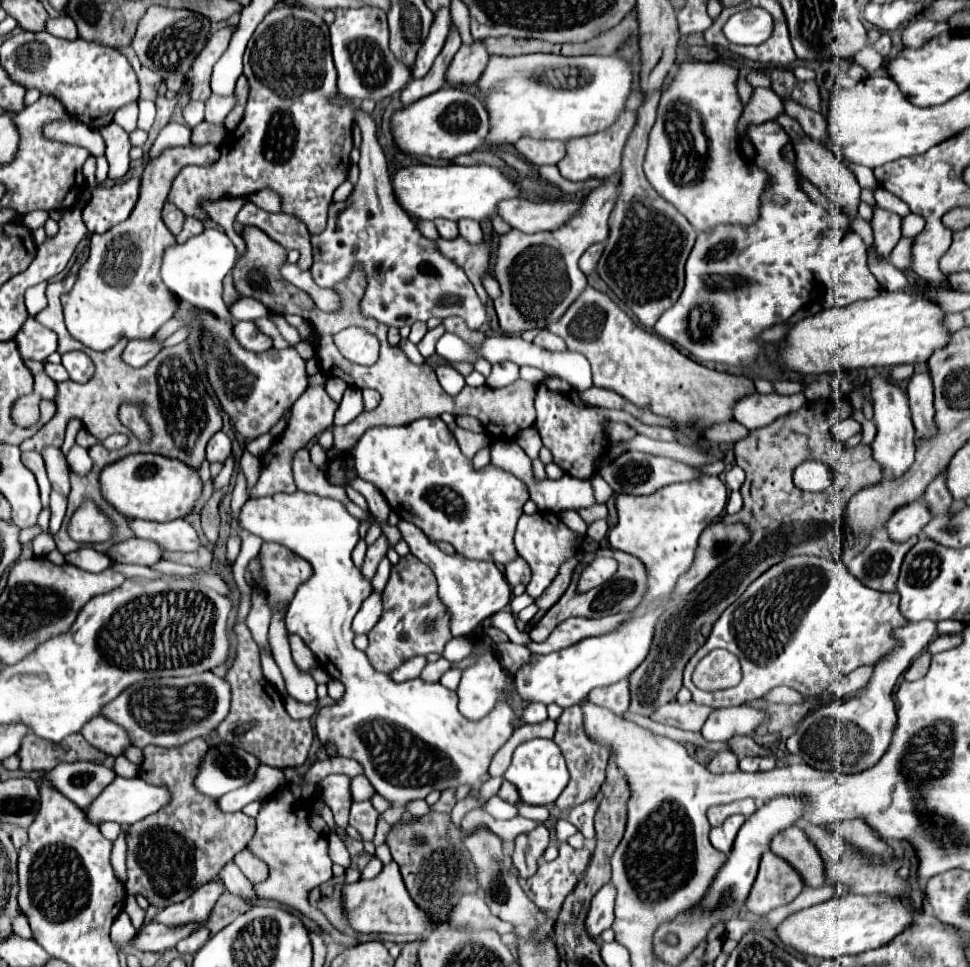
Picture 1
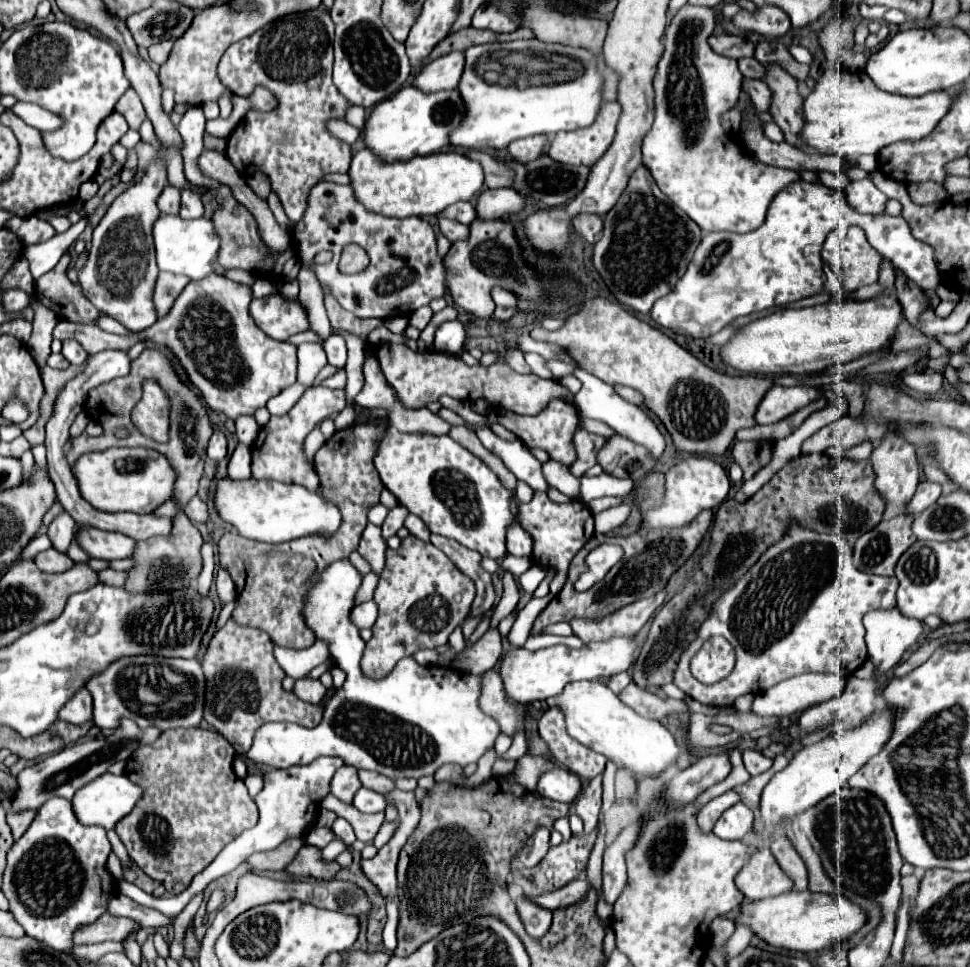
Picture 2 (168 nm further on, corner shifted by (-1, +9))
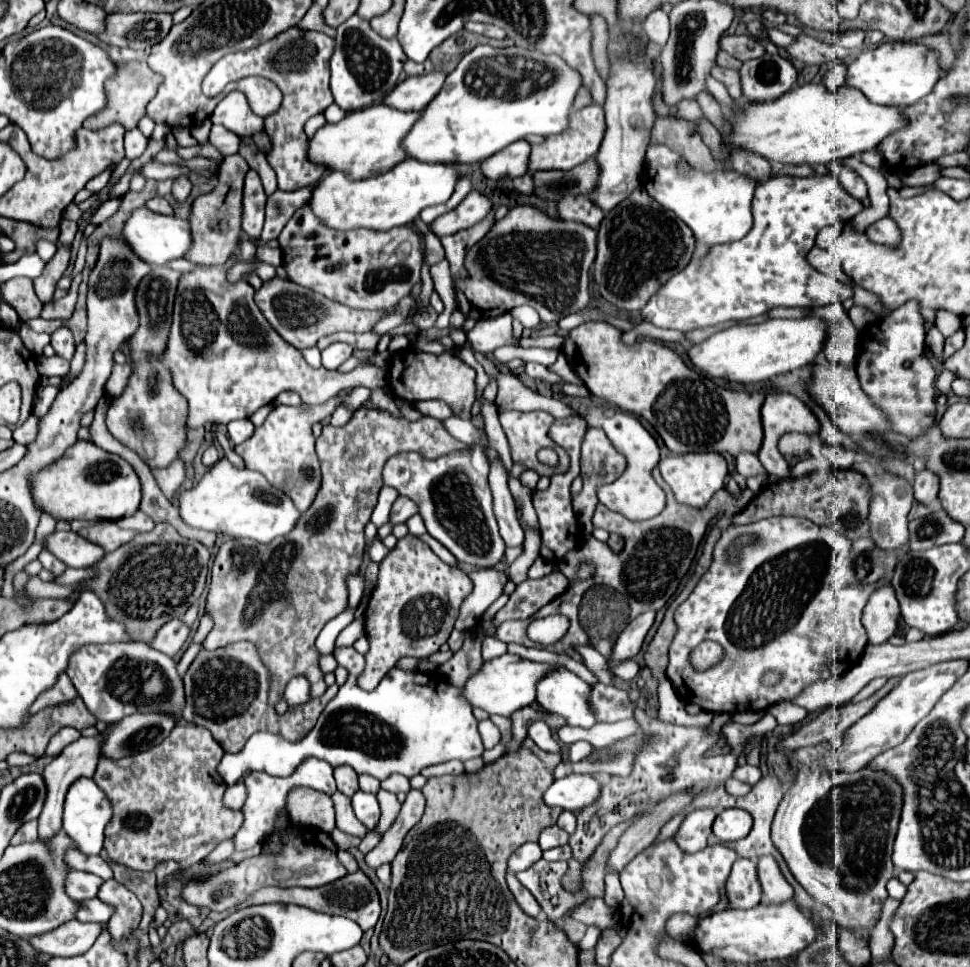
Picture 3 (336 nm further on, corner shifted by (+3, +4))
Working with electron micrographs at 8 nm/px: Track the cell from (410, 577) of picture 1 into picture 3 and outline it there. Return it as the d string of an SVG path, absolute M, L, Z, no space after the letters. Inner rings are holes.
M413 535L399 539L397 547L379 565L379 579L365 611L369 651L365 653L365 671L357 683L371 691L401 657L429 657L439 651L449 639L459 607L471 589L473 583L467 573L443 563L421 539Z

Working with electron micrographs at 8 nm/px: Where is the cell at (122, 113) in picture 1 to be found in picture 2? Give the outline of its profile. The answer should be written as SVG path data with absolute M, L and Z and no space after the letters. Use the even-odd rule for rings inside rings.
M129 88L117 102L117 108L115 108L119 114L125 116L129 128L139 128L141 122L147 118L145 116L145 108L137 96L137 92L133 88Z

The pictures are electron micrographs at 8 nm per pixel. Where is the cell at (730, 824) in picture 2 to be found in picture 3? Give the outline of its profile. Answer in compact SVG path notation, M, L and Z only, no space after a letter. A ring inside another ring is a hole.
M723 809L713 821L713 835L719 841L737 841L747 837L751 831L753 819L743 809Z

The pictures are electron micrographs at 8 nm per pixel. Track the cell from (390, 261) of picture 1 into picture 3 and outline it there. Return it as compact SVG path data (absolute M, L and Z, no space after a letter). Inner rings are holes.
M305 205L299 211L295 211L295 215L285 225L277 241L283 253L283 267L291 281L355 309L389 309L397 305L403 297L407 297L411 293L411 287L421 277L419 271L423 261L423 245L419 235L411 227L393 227L389 231L335 231L317 221L309 205Z

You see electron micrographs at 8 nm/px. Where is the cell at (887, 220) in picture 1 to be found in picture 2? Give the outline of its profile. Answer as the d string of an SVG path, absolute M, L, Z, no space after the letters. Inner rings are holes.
M869 178L851 182L845 190L845 196L847 202L861 214L883 214L889 200L875 188L875 184Z

